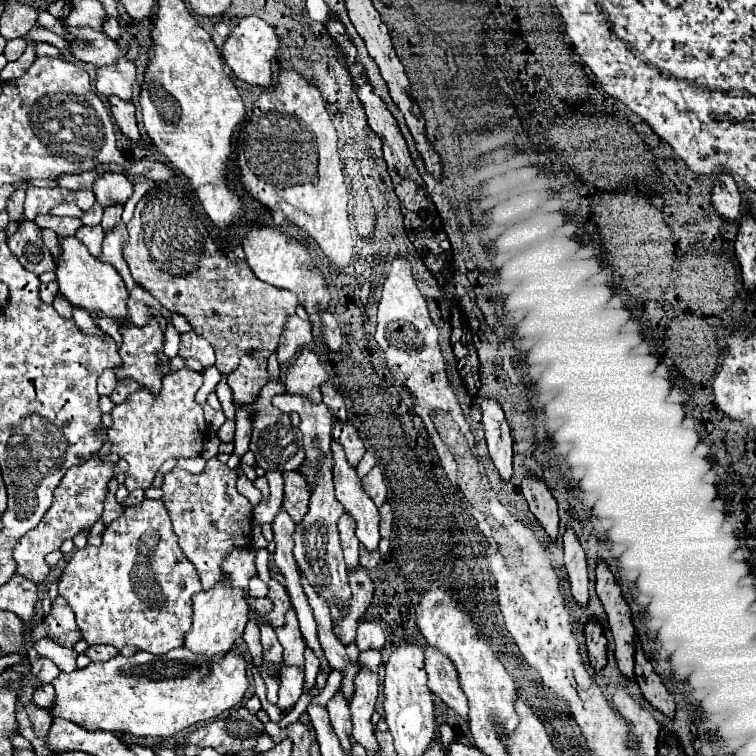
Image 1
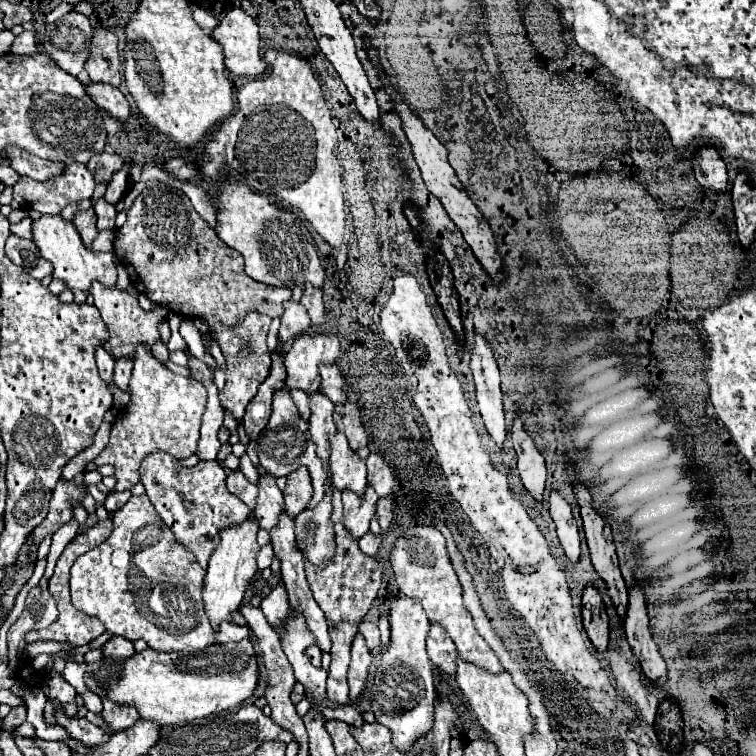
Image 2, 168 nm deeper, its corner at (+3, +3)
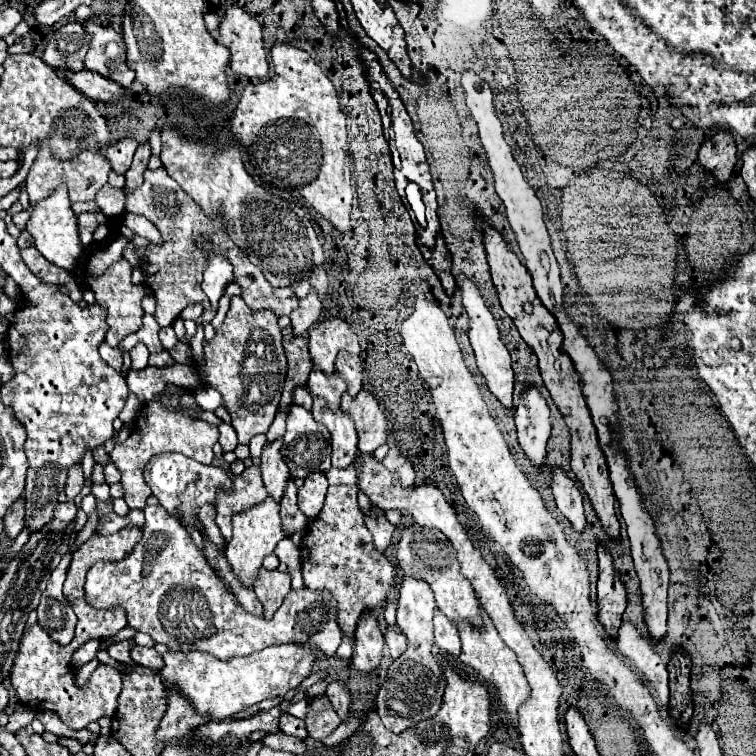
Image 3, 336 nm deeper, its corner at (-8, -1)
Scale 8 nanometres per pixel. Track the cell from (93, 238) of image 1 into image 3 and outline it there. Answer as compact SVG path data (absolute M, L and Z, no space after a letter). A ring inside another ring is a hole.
M89 212L89 214L79 214L77 216L77 228L79 228L79 238L83 246L89 246L93 242L93 232L99 224L105 224L107 218L101 212Z

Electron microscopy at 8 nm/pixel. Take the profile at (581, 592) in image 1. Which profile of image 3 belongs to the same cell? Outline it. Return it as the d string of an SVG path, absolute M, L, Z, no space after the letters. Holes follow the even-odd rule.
M553 468L551 470L551 490L555 496L557 508L573 524L573 528L581 532L585 528L585 516L583 516L583 496L579 492L577 482L571 480L563 470Z

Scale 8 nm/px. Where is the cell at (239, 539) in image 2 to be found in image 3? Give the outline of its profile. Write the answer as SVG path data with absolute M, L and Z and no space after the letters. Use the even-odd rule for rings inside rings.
M267 496L261 504L233 516L233 540L225 548L225 556L231 562L233 572L239 576L239 580L245 586L251 586L255 582L263 558L271 554L279 544L279 540L283 540L285 536L287 532L283 532L281 518L279 518L279 502L273 500L271 496Z

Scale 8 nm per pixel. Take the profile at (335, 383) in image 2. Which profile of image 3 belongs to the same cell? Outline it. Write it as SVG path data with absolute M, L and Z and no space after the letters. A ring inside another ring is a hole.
M339 352L337 360L335 360L335 370L347 382L347 392L351 396L357 396L357 392L361 390L361 380L363 380L361 358L351 356L349 352Z

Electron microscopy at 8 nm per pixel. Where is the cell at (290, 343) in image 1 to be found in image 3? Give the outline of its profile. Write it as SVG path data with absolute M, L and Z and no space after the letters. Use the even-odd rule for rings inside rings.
M315 288L309 290L309 294L305 298L299 300L299 306L291 312L291 324L293 324L293 332L297 336L303 336L317 320L321 314L321 302L317 298Z

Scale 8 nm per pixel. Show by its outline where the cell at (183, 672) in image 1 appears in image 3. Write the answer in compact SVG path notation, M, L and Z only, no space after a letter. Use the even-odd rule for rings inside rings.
M283 644L231 660L219 660L207 652L167 652L163 658L165 668L159 674L167 694L171 690L179 690L193 702L199 714L211 714L215 720L227 720L261 700L285 696L289 690L295 690L307 676L311 676L317 652L303 644Z

